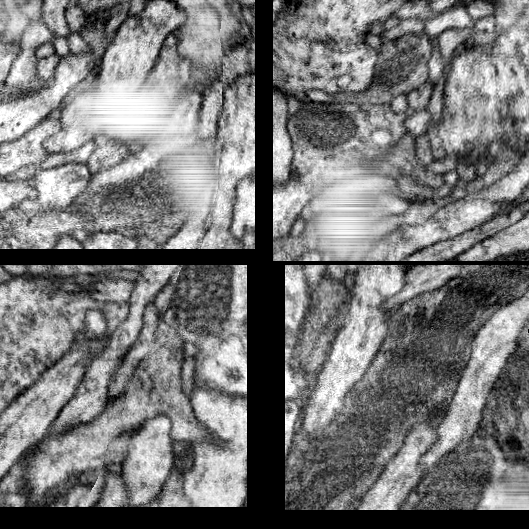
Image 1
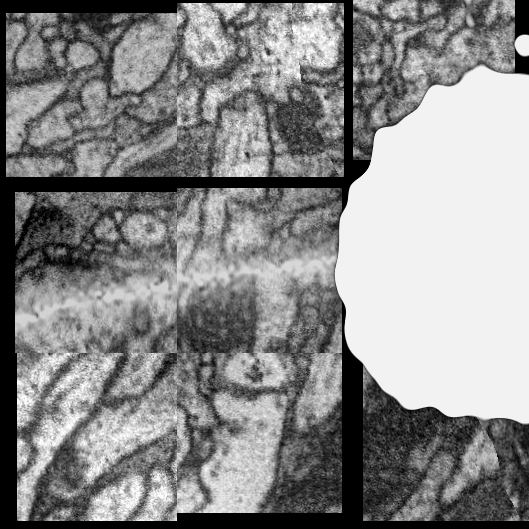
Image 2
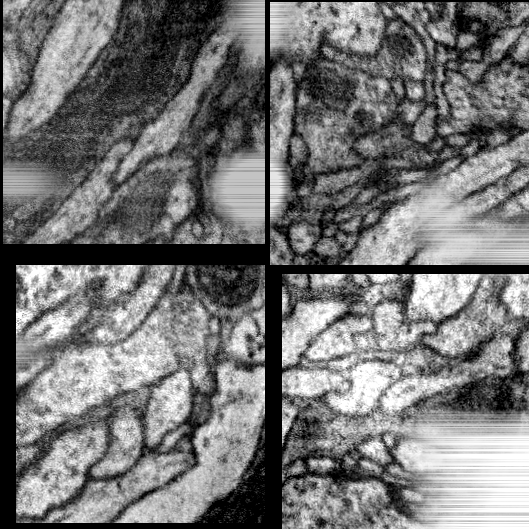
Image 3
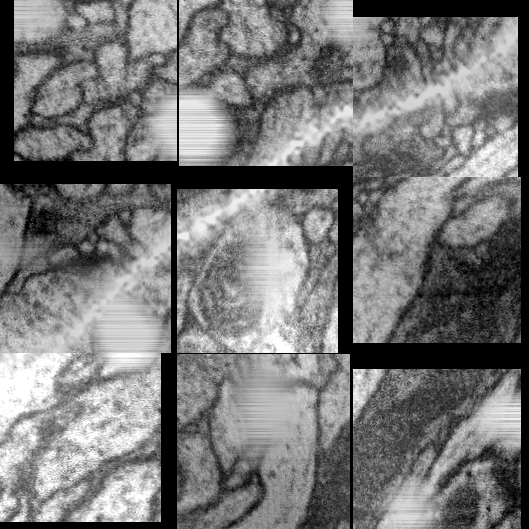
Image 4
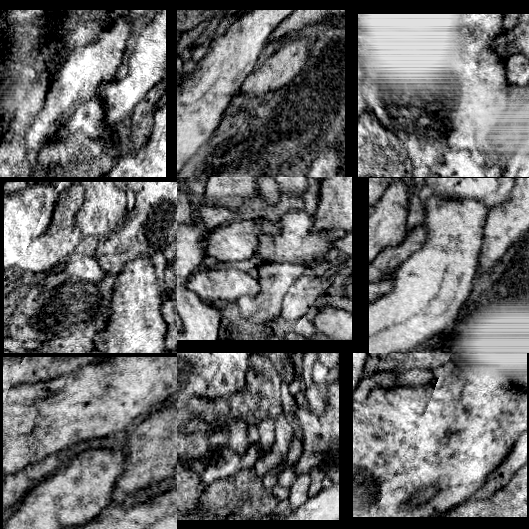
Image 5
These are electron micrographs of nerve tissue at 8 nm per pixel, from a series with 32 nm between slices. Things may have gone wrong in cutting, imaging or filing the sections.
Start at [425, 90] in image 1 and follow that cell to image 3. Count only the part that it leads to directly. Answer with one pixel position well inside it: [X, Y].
[415, 90]

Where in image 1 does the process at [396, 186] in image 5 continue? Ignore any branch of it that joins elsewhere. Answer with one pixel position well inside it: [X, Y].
[150, 455]

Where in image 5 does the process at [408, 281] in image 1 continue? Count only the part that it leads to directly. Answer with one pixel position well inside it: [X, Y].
[285, 65]

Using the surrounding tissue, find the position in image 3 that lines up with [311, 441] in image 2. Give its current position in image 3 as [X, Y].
[27, 139]

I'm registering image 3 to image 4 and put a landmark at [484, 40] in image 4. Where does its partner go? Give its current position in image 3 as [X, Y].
[498, 55]

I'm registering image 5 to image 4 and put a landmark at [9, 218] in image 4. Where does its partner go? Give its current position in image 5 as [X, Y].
[201, 327]

